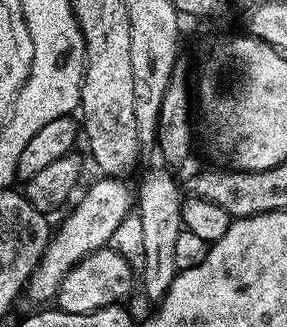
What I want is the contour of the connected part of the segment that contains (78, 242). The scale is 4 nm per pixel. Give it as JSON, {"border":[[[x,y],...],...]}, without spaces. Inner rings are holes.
{"border":[[[100,177],[97,183],[92,183],[84,191],[80,200],[75,200],[76,208],[60,223],[60,228],[51,232],[48,247],[38,265],[28,278],[28,286],[22,295],[26,300],[36,305],[48,305],[57,298],[57,291],[66,277],[66,273],[81,263],[88,255],[93,255],[98,249],[109,246],[111,234],[118,228],[120,221],[126,218],[134,207],[134,191],[124,184],[120,177]]]}

